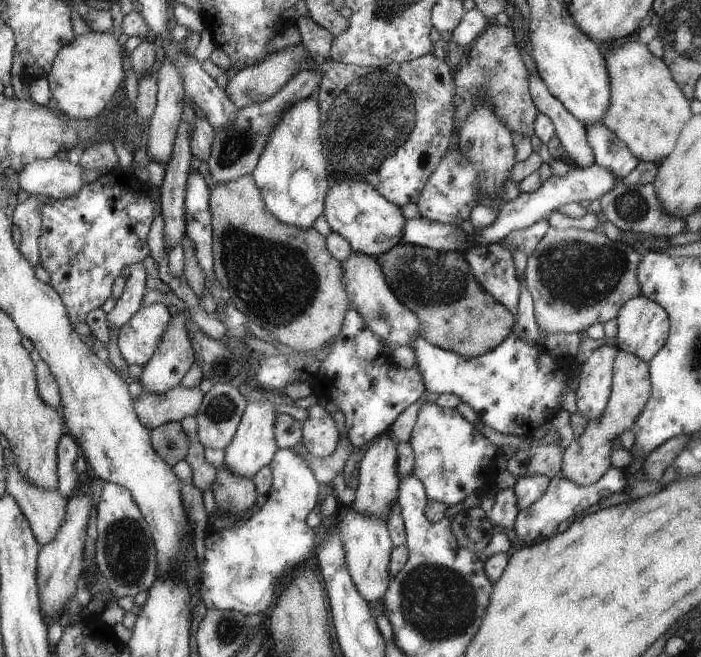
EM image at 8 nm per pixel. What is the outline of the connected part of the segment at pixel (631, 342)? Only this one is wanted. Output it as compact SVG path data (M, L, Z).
M641 294L630 298L627 304L619 310L616 316L616 325L617 333L614 337L619 350L635 355L646 363L656 356L668 338L668 313L655 301L645 298Z

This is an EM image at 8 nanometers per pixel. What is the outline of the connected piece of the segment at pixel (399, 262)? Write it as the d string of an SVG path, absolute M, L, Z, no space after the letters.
M399 242L387 253L373 258L380 264L393 294L419 319L418 336L432 343L434 347L471 358L493 350L511 333L509 328L513 326L513 316L476 282L476 277L465 260L464 252L437 252L427 247Z

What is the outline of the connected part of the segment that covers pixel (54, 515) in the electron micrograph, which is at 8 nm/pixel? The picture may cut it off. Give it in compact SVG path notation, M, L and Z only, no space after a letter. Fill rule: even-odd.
M16 462L6 468L6 492L20 505L36 542L40 545L47 544L56 536L64 522L67 498L57 488L43 490L26 481Z

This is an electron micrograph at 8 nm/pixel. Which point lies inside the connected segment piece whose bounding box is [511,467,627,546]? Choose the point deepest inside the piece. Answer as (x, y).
(563, 499)

